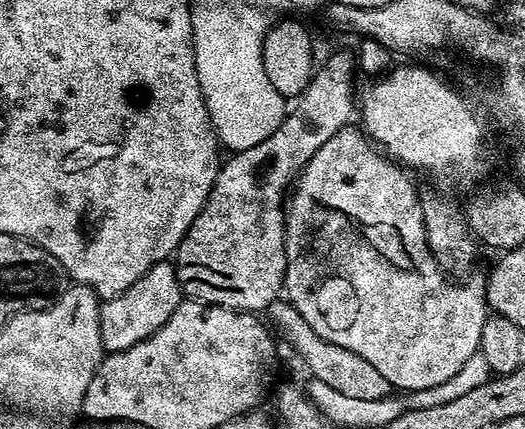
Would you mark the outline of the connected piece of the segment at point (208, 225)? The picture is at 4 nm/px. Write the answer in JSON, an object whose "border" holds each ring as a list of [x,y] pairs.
{"border":[[[351,51],[336,52],[333,56],[326,57],[324,65],[321,68],[319,65],[313,71],[312,81],[306,86],[304,95],[295,97],[293,104],[296,105],[293,108],[291,105],[278,130],[274,130],[274,134],[270,134],[266,142],[258,142],[258,146],[250,146],[250,150],[231,153],[221,163],[220,173],[210,190],[207,202],[202,206],[198,218],[194,218],[190,230],[186,230],[182,242],[174,253],[176,277],[180,283],[181,293],[187,299],[200,300],[204,304],[217,304],[239,312],[260,314],[284,292],[286,193],[297,179],[298,173],[308,163],[308,159],[323,144],[330,142],[334,134],[338,134],[353,123],[354,113],[358,108],[358,96],[357,93],[356,96],[352,93],[356,88],[352,75],[357,75],[357,72],[358,65]]]}

